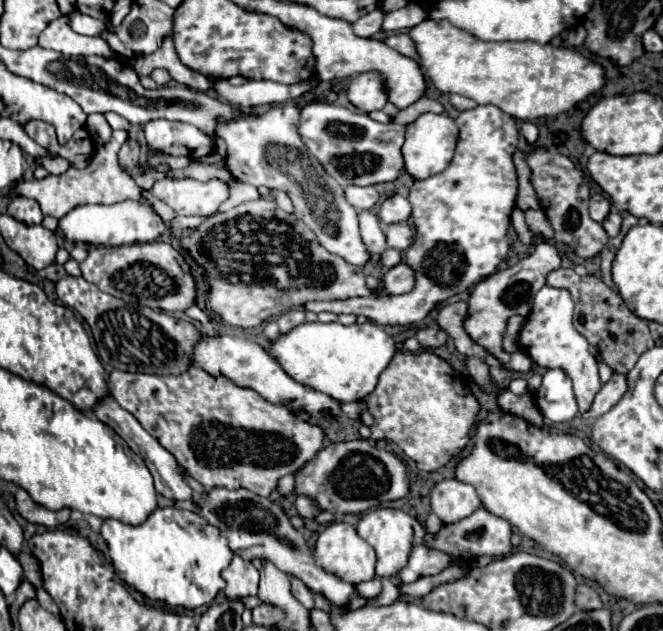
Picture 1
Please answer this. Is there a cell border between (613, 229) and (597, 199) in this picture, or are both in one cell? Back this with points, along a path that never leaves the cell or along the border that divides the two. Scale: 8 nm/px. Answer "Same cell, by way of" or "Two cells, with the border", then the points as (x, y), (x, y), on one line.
Two cells, with the border (602, 223), (606, 219), (606, 216), (608, 216), (608, 214), (613, 209)

